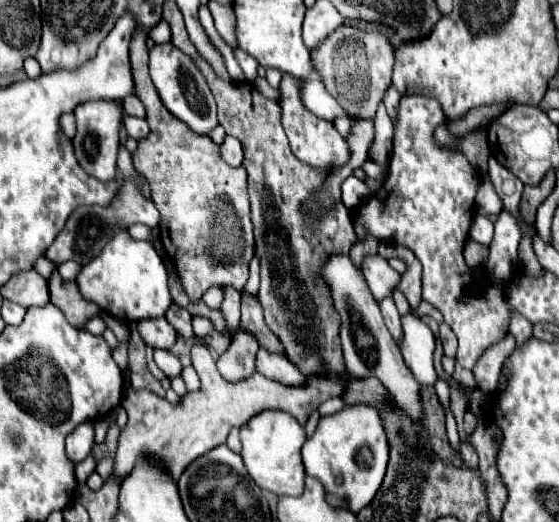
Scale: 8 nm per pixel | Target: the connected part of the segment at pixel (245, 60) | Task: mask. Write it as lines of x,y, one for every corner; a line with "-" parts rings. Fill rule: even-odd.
234,48
234,56
236,56
238,64
242,66
242,70
244,70
244,74
246,74
246,80
248,80
248,82
254,82
258,62
256,62
248,52
244,52
244,50
240,50
240,48

